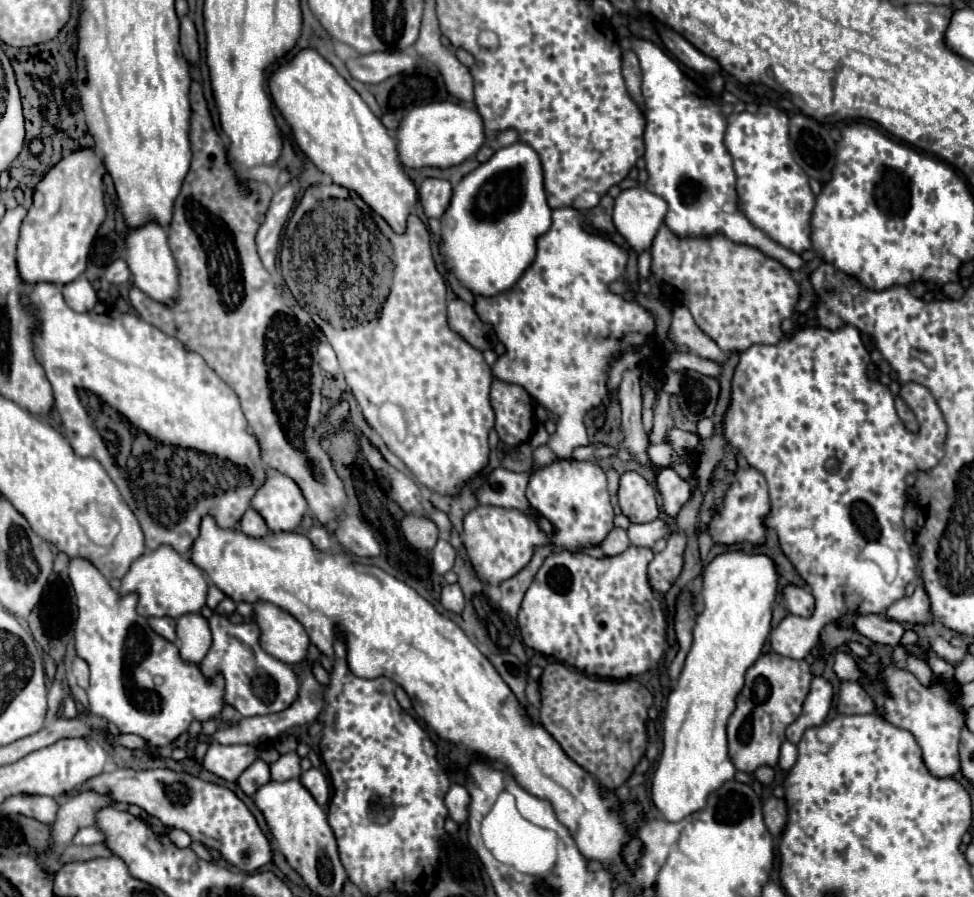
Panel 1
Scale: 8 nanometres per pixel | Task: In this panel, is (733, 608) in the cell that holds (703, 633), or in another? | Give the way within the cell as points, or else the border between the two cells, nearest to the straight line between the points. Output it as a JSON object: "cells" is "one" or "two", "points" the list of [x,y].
{"cells":"one","points":[[720,614]]}

